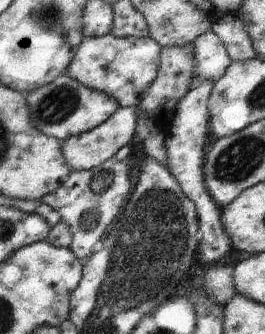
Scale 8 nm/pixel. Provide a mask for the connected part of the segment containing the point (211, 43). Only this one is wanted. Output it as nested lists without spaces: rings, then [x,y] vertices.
[[[211,30],[192,43],[192,60],[194,60],[193,86],[201,82],[218,82],[232,64],[224,43]]]

